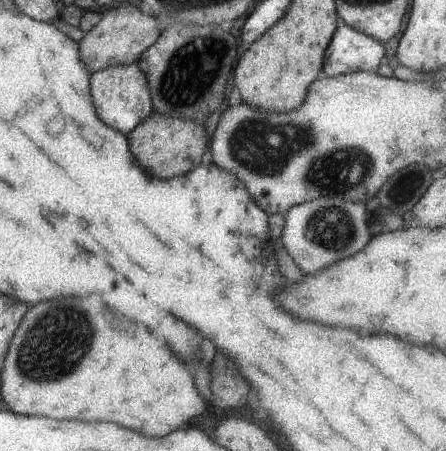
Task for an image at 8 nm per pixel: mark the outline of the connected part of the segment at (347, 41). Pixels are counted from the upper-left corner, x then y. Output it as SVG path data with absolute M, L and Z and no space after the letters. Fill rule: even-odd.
M345 23L335 29L330 40L321 62L321 70L327 76L376 70L377 65L385 61L381 60L385 54L384 44L379 44L378 40L353 30Z

